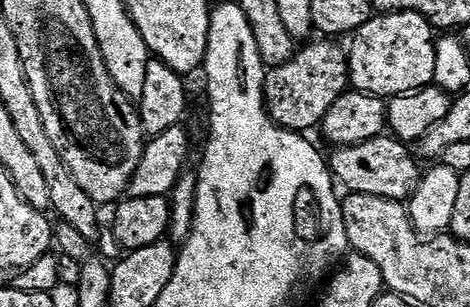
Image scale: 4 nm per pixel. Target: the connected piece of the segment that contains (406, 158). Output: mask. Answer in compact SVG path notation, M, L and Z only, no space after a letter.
M382 135L362 145L334 148L333 157L328 158L328 163L334 178L340 184L342 181L349 193L379 195L383 199L405 203L416 191L423 172L422 166L417 166L418 158L413 158L409 149L408 144L398 141L396 137Z

